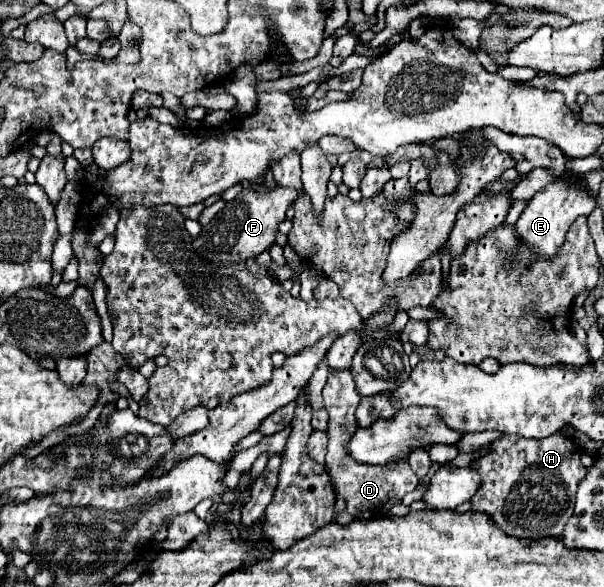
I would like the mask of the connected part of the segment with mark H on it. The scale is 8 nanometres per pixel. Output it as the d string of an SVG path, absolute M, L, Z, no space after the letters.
M560 432L540 440L502 434L490 444L488 454L470 464L482 478L478 492L470 500L472 510L490 514L506 534L518 538L560 536L572 518L578 482L588 472L580 460L580 452L574 438L562 436Z

